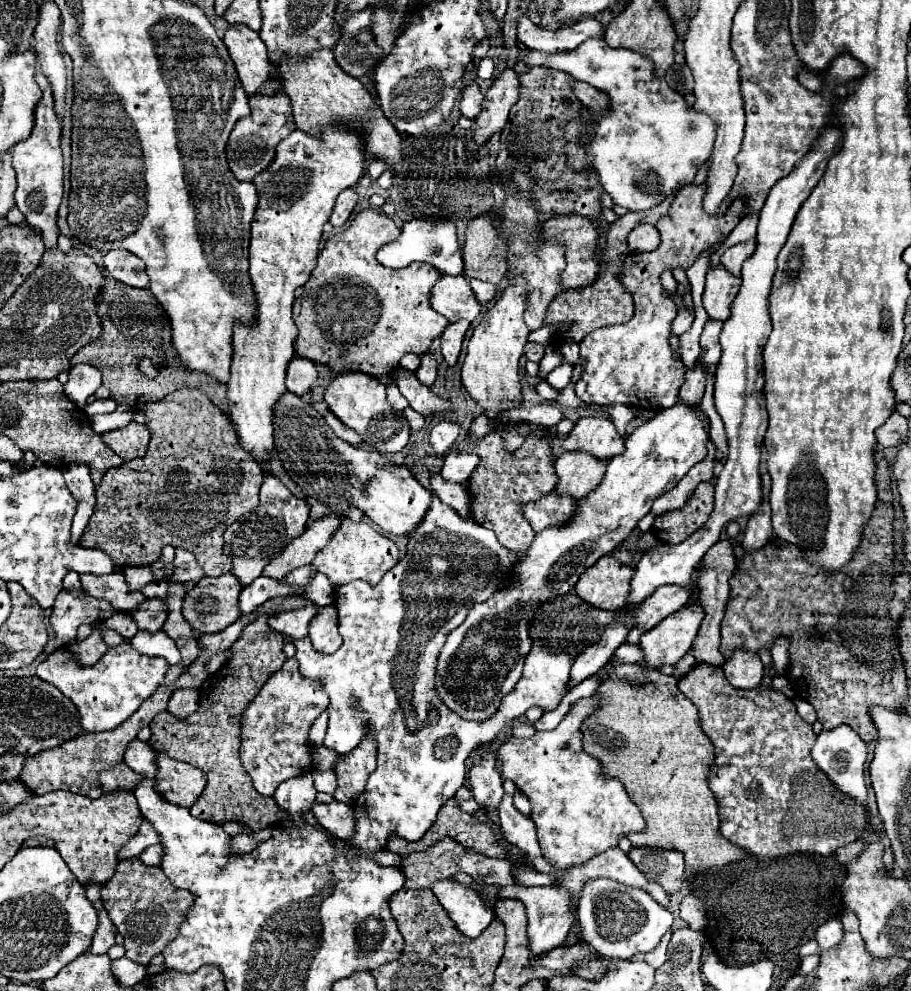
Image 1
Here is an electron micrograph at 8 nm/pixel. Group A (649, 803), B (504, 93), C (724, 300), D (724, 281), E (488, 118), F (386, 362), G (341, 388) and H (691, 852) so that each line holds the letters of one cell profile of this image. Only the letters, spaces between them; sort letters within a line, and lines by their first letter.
A H
B E
C D
F
G

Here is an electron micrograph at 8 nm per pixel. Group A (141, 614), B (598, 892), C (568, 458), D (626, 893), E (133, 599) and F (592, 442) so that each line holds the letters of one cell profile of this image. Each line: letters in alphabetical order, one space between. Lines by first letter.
A
B D
C
E
F

